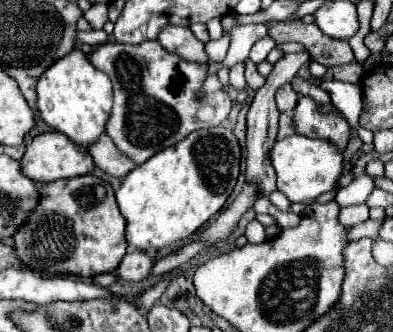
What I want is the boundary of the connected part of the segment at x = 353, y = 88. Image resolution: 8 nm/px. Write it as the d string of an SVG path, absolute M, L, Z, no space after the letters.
M322 80L320 88L330 94L334 108L340 110L340 114L350 122L350 126L357 131L360 139L364 143L373 143L373 132L360 127L358 123L362 112L362 88L356 84L332 82L332 80Z

